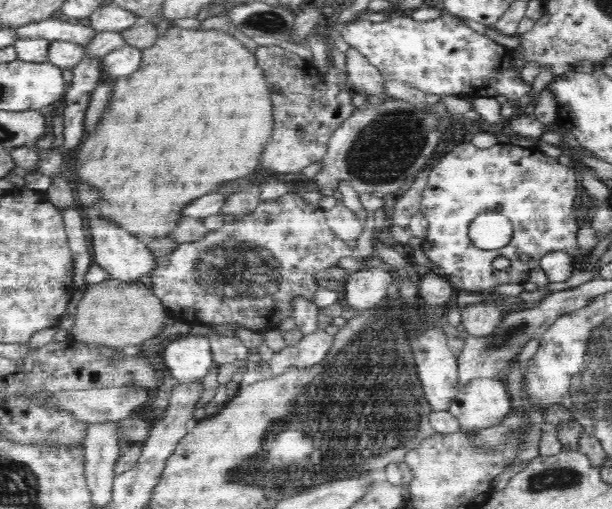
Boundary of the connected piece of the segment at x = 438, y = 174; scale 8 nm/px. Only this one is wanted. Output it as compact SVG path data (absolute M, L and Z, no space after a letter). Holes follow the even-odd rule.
M502 141L490 148L473 147L471 143L463 143L455 147L449 155L445 155L429 171L428 183L422 193L421 213L428 221L427 236L423 239L425 255L438 267L438 272L445 276L453 288L464 289L470 293L490 291L503 283L519 283L526 281L533 268L540 267L541 258L549 252L563 251L571 259L584 260L588 255L581 255L577 246L577 231L581 222L573 216L573 205L577 199L576 168L572 164L561 163L557 158L546 156L537 148L524 148ZM483 211L501 211L512 223L513 237L511 241L495 250L482 250L475 247L470 240L469 225ZM521 255L529 255L529 261L522 261ZM497 257L510 259L510 266L504 270L493 268L491 263Z

